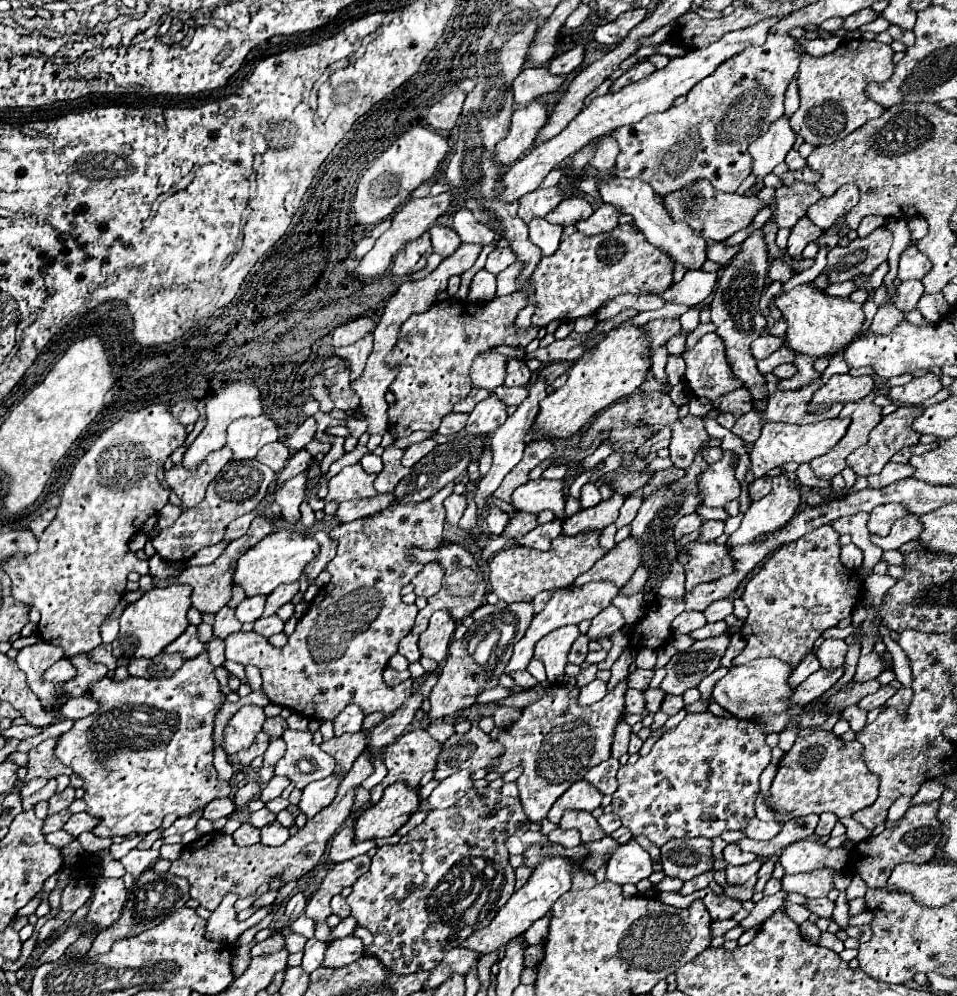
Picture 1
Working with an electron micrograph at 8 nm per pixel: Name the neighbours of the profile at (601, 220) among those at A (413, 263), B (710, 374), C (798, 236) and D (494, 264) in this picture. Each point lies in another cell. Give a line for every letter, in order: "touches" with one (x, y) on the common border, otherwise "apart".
A: apart
B: apart
C: apart
D: apart

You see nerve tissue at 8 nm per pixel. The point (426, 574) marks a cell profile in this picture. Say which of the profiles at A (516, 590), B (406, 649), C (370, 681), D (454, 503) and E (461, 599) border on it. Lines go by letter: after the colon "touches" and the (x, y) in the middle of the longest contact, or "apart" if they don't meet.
A: apart
B: apart
C: touches (417, 573)
D: apart
E: touches (443, 575)

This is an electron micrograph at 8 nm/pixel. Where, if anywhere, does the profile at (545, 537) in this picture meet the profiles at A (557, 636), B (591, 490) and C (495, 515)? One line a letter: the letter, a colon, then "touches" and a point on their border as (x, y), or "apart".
A: apart
B: apart
C: apart

